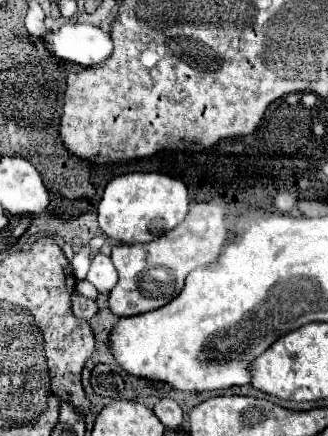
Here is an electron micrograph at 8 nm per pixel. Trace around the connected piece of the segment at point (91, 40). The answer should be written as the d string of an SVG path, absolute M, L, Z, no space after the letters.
M66 23L58 33L48 33L44 41L48 51L58 59L72 61L84 67L106 61L114 51L110 31L84 23Z

